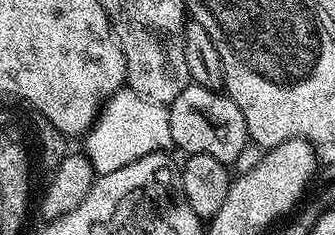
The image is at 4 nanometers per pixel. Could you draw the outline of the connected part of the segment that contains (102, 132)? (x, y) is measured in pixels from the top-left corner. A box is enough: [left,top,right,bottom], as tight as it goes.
[84,87,172,174]

